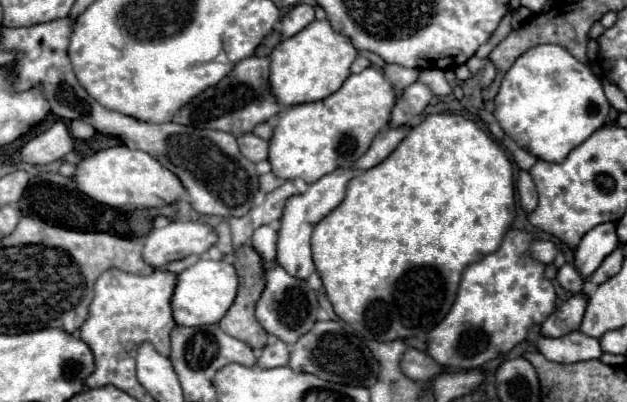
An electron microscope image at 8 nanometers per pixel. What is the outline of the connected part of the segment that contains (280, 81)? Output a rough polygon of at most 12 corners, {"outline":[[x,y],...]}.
{"outline":[[315,20],[271,52],[269,88],[289,108],[341,88],[351,40]]}

